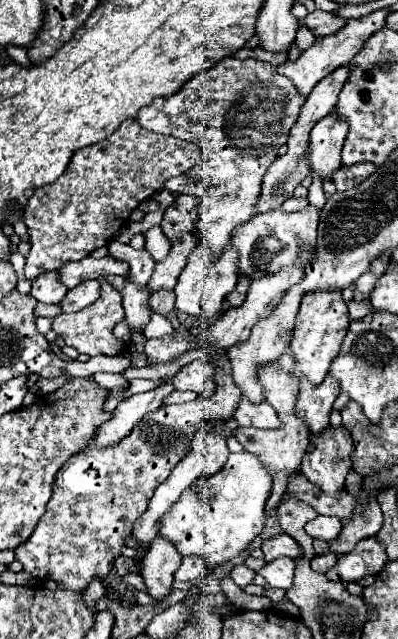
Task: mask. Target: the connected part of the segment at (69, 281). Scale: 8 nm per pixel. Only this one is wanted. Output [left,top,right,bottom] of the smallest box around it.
[59,256,129,288]

